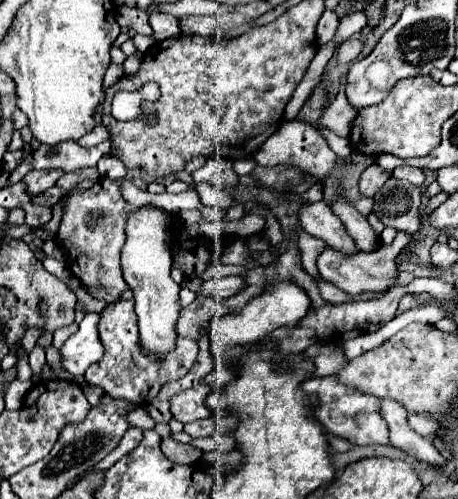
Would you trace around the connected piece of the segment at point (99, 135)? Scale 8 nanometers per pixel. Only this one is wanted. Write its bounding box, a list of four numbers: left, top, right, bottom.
[77,126,109,148]

